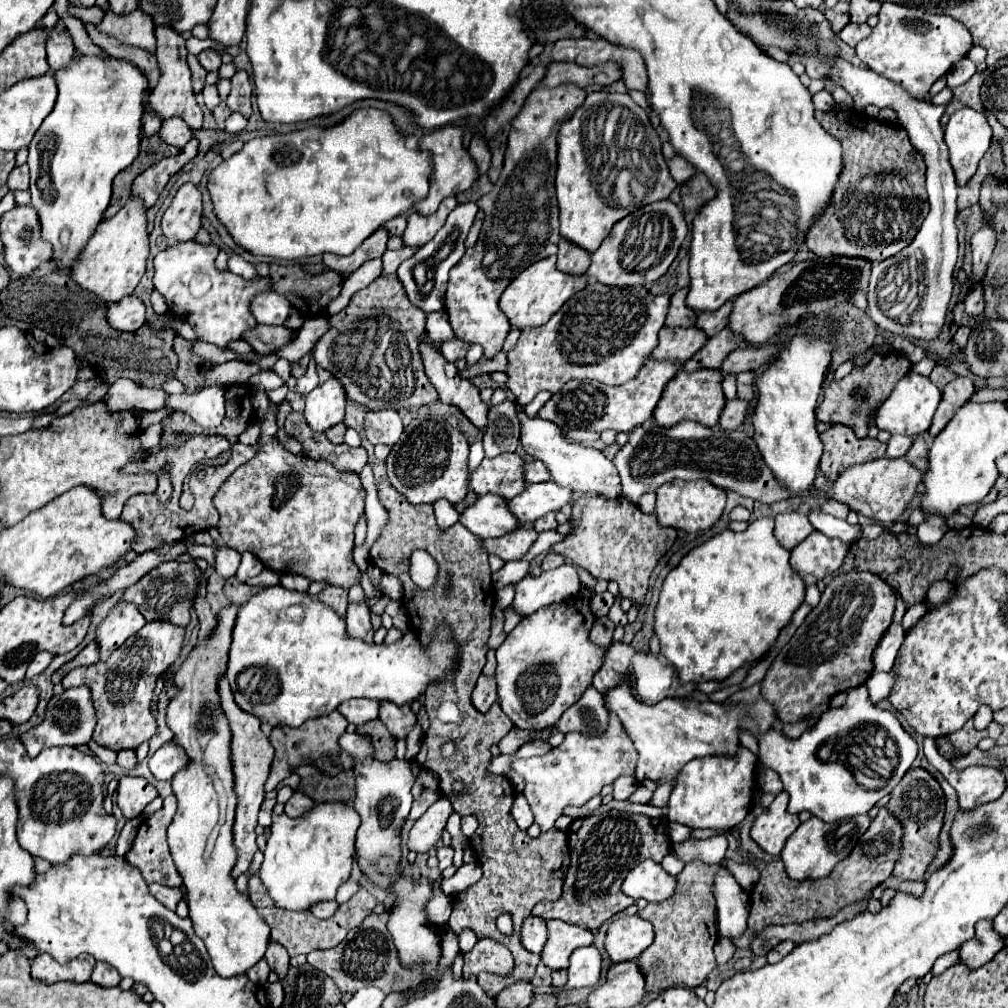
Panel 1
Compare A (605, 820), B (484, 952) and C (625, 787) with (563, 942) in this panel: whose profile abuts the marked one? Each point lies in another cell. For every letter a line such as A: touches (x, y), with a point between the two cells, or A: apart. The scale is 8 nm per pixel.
A: touches (572, 924)
B: apart
C: apart

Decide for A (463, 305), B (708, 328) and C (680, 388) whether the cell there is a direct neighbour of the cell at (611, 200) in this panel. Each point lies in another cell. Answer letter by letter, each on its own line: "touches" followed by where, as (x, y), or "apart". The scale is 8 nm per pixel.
A: touches (555, 165)
B: apart
C: apart

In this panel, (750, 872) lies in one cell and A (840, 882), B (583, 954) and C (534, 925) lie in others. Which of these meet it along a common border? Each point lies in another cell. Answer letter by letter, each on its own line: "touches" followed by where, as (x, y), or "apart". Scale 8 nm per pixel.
A: touches (759, 876)
B: apart
C: apart

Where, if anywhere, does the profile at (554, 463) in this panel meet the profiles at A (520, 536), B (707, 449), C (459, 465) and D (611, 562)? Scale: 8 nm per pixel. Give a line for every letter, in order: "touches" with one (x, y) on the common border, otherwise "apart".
A: apart
B: touches (618, 476)
C: apart
D: touches (599, 495)

